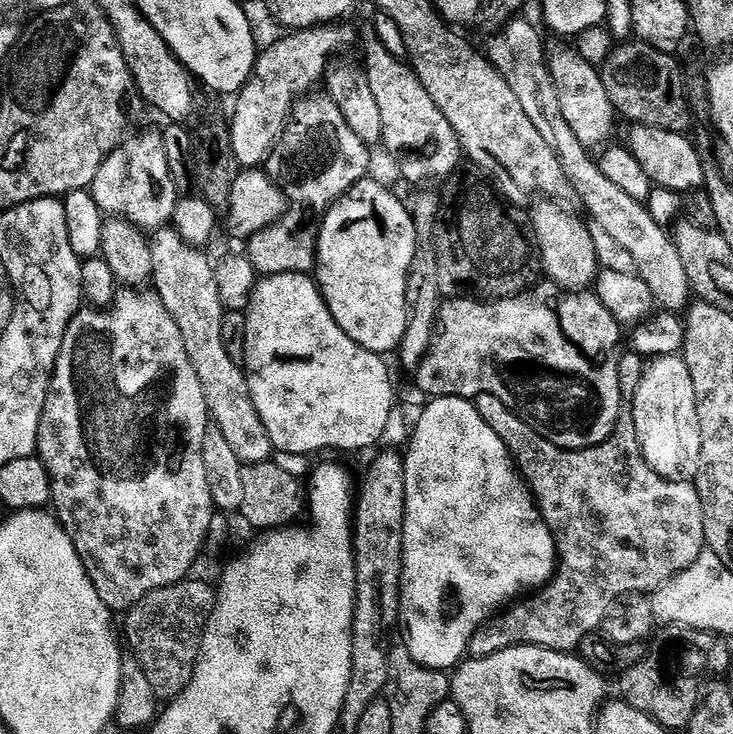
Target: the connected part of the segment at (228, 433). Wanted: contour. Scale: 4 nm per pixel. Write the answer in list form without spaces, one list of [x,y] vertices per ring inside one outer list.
[[[171,226],[155,229],[151,233],[150,243],[154,258],[151,283],[166,310],[170,310],[174,322],[178,322],[178,330],[182,330],[186,354],[190,354],[194,374],[198,374],[202,394],[206,394],[211,423],[222,430],[223,437],[242,465],[272,460],[274,449],[270,434],[266,434],[266,426],[262,426],[262,418],[258,418],[258,410],[254,410],[247,375],[237,357],[235,360],[228,353],[228,344],[224,341],[226,309],[219,300],[213,261],[208,261],[201,249],[185,242]]]

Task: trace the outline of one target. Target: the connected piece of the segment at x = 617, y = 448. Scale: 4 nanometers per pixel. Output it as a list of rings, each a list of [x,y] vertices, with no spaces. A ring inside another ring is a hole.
[[[631,350],[620,358],[620,417],[616,428],[602,442],[593,448],[583,448],[577,452],[566,452],[554,446],[546,438],[539,436],[517,412],[503,404],[494,394],[475,397],[478,414],[486,421],[486,426],[506,442],[508,453],[517,466],[529,490],[536,497],[536,506],[544,515],[544,521],[556,543],[558,567],[556,575],[535,594],[513,603],[507,610],[493,615],[470,638],[467,655],[473,660],[498,654],[514,646],[538,646],[555,652],[575,653],[582,638],[593,635],[599,629],[602,618],[610,602],[619,596],[629,594],[651,594],[661,588],[667,580],[686,570],[706,550],[704,542],[704,511],[700,495],[695,486],[688,488],[688,496],[676,496],[677,485],[662,478],[646,462],[638,434],[634,426],[632,403],[634,394],[644,377],[645,357]]]

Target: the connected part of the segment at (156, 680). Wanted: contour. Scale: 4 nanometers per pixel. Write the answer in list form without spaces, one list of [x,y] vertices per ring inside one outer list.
[[[196,579],[180,580],[174,586],[166,586],[162,590],[154,590],[146,594],[146,598],[139,600],[133,608],[127,609],[123,617],[125,620],[124,628],[122,624],[122,632],[126,637],[127,647],[128,644],[132,647],[129,648],[131,655],[136,656],[142,670],[146,672],[147,681],[150,682],[151,689],[154,690],[157,701],[160,702],[171,702],[178,694],[182,694],[182,690],[186,690],[194,674],[194,666],[198,662],[198,650],[202,646],[208,619],[216,605],[215,587],[211,583],[208,585],[204,580]]]

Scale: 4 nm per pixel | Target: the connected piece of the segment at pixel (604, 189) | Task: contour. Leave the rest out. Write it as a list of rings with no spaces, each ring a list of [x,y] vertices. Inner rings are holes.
[[[513,19],[503,25],[501,32],[504,33],[489,42],[486,47],[488,61],[495,66],[498,74],[502,74],[502,78],[506,78],[510,90],[514,90],[518,103],[522,105],[522,111],[530,117],[531,124],[538,134],[542,134],[550,150],[554,150],[564,171],[565,181],[572,184],[576,194],[582,198],[591,223],[612,235],[614,242],[619,242],[631,254],[636,275],[646,282],[646,286],[650,286],[653,301],[663,311],[683,313],[689,307],[688,296],[693,295],[693,290],[688,284],[682,257],[678,254],[678,246],[672,240],[669,229],[654,220],[647,203],[630,198],[630,194],[625,194],[618,185],[610,182],[610,178],[602,174],[590,149],[578,142],[578,137],[574,135],[574,130],[570,130],[562,114],[558,90],[554,90],[554,78],[550,78],[546,40],[540,37],[539,30],[530,21],[520,19]]]

